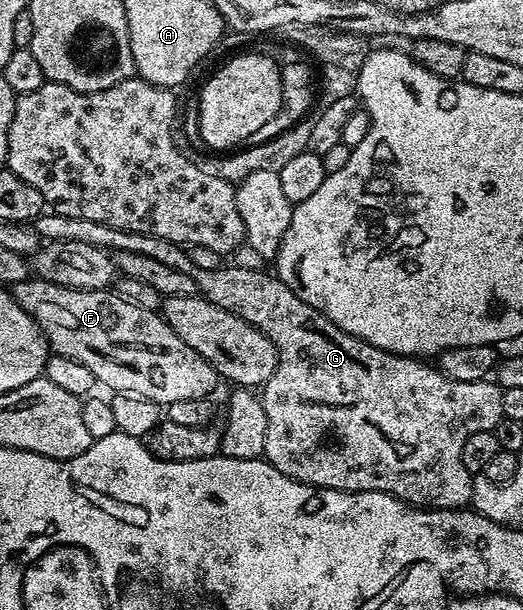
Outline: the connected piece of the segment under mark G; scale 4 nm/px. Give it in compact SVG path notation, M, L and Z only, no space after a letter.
M56 214L38 216L35 221L35 229L38 235L46 241L87 242L91 246L106 249L113 254L119 252L147 254L147 258L155 258L167 266L172 266L174 270L183 270L183 274L187 274L193 279L198 293L204 296L205 299L211 301L215 306L243 318L248 324L255 326L263 334L267 334L267 338L271 338L271 342L277 348L277 365L275 366L275 374L271 374L271 378L259 392L261 405L267 414L267 446L265 447L264 459L274 464L280 472L287 474L292 480L298 480L304 484L313 484L316 488L330 488L340 492L386 492L399 500L404 500L406 504L430 510L439 508L461 510L472 501L473 476L467 470L467 466L463 466L463 442L467 442L467 438L471 438L471 434L494 431L498 422L503 418L503 389L500 384L492 379L459 382L455 378L447 378L441 373L440 368L426 362L424 359L412 356L396 356L393 352L371 346L367 341L360 340L358 336L347 334L342 328L335 326L335 322L328 320L319 310L307 306L307 302L303 302L303 298L294 294L282 280L277 279L276 275L269 273L268 276L267 273L256 272L253 268L228 268L228 266L222 266L215 270L203 270L193 264L192 255L182 245L171 242L167 238L159 238L151 234L139 234L138 232L124 232L118 228L103 226L99 222L87 222L87 218L67 218Z

